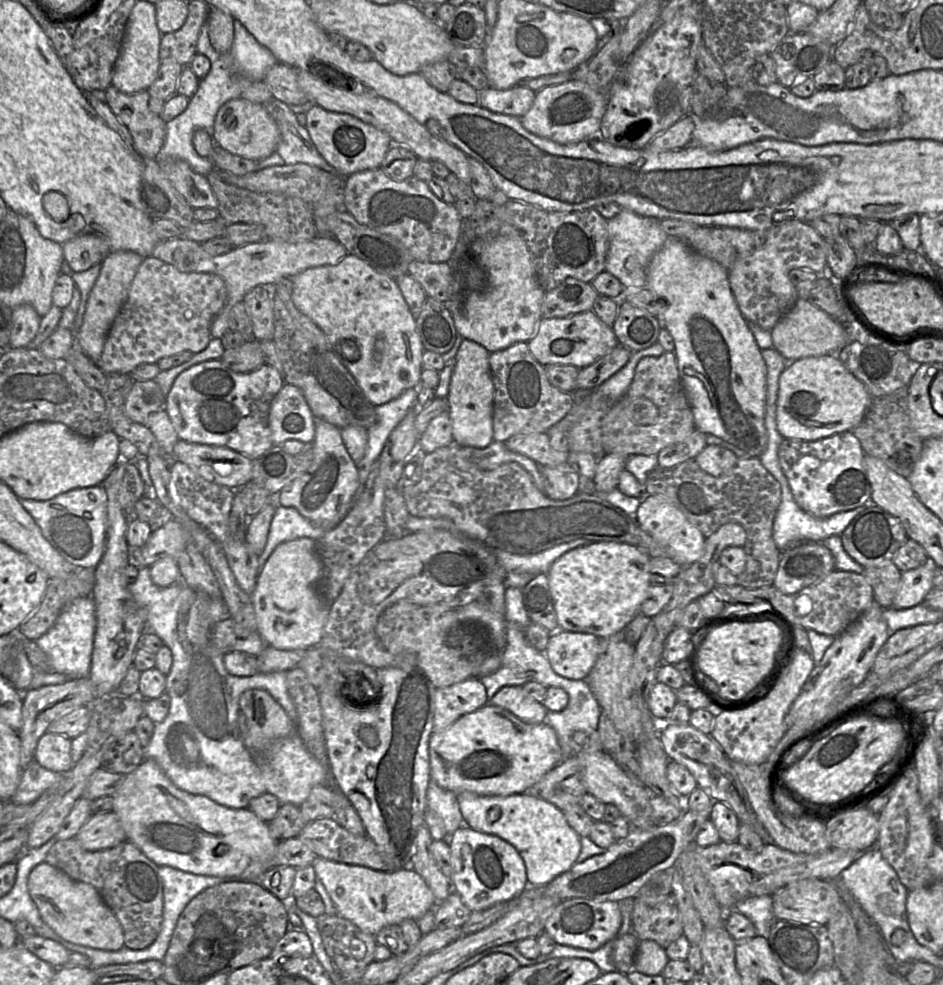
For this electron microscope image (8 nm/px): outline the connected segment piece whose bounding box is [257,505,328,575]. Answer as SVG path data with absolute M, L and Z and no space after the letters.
M277 505L271 521L267 542L258 559L258 573L262 570L275 548L283 542L297 538L322 538L328 529L316 526L292 507Z

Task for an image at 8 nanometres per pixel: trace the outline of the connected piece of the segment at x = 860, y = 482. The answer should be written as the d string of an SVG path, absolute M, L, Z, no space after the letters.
M852 431L815 440L784 438L778 450L781 469L797 505L816 518L826 518L871 501L870 483L863 464L864 451Z

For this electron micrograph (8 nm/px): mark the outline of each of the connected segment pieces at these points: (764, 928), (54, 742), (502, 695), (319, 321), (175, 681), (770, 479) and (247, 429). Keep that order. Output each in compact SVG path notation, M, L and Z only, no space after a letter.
M772 895L748 897L734 908L749 918L756 928L756 935L769 936L769 929L776 920L773 914Z
M46 732L38 740L34 760L45 769L65 774L73 767L70 738Z
M504 686L489 702L494 706L500 706L509 710L523 722L530 724L545 722L546 707L530 697L522 686Z
M347 254L333 265L308 268L291 278L292 301L324 333L332 350L347 368L374 405L385 404L409 388L421 386L422 356L425 351L416 329L416 319L396 283L396 280L376 271L359 257Z
M138 567L138 577L133 584L128 585L128 590L130 591L136 602L147 610L148 616L146 621L146 629L156 634L172 653L172 667L170 669L170 672L166 676L165 687L165 693L167 693L170 697L170 709L168 715L162 722L155 723L152 738L149 744L144 748L144 759L150 758L155 760L161 767L163 772L166 774L166 776L172 781L172 783L184 791L192 794L204 795L217 802L218 804L227 806L229 808L247 808L253 798L256 798L266 792L266 788L262 779L260 767L257 764L250 749L246 745L246 740L244 740L240 731L238 722L238 715L240 710L239 698L244 691L249 689L265 690L274 697L274 699L283 707L283 709L292 719L296 720L296 709L289 696L286 685L287 671L257 673L252 676L234 676L227 671L223 661L223 657L225 654L218 650L212 643L212 630L215 624L230 618L228 608L223 598L213 598L205 592L193 590L192 588L188 587L187 584L183 581L178 581L177 583L169 587L158 587L151 580L150 568L148 567Z
M741 457L729 471L719 477L703 471L694 459L668 469L656 467L647 476L645 493L661 495L670 500L706 538L726 523L741 525L746 532L746 541L742 547L746 563L744 571L737 576L738 585L744 588L761 588L773 584L781 557L781 551L772 537L774 517L781 501L781 489L779 483L763 466L760 457Z
M220 359L209 360L193 365L178 375L166 397L165 411L179 439L229 448L256 460L274 446L268 421L269 409L283 385L281 374L268 364L251 372L237 373Z

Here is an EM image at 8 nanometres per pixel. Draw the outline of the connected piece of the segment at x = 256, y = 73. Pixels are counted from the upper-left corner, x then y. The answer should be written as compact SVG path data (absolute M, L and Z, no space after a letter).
M234 19L234 39L231 49L226 53L218 53L209 40L207 21L202 25L197 42L197 53L202 54L210 60L211 67L208 74L199 81L198 89L189 99L187 108L171 121L166 123L166 135L164 144L155 158L172 159L177 158L185 161L191 169L203 176L206 176L215 168L210 158L204 158L197 154L192 144L193 134L203 129L213 138L215 116L219 108L234 98L240 98L240 87L232 81L232 74L241 73L245 78L252 81L264 79L269 68L278 61L272 52L261 45L255 37L248 32L244 25Z

